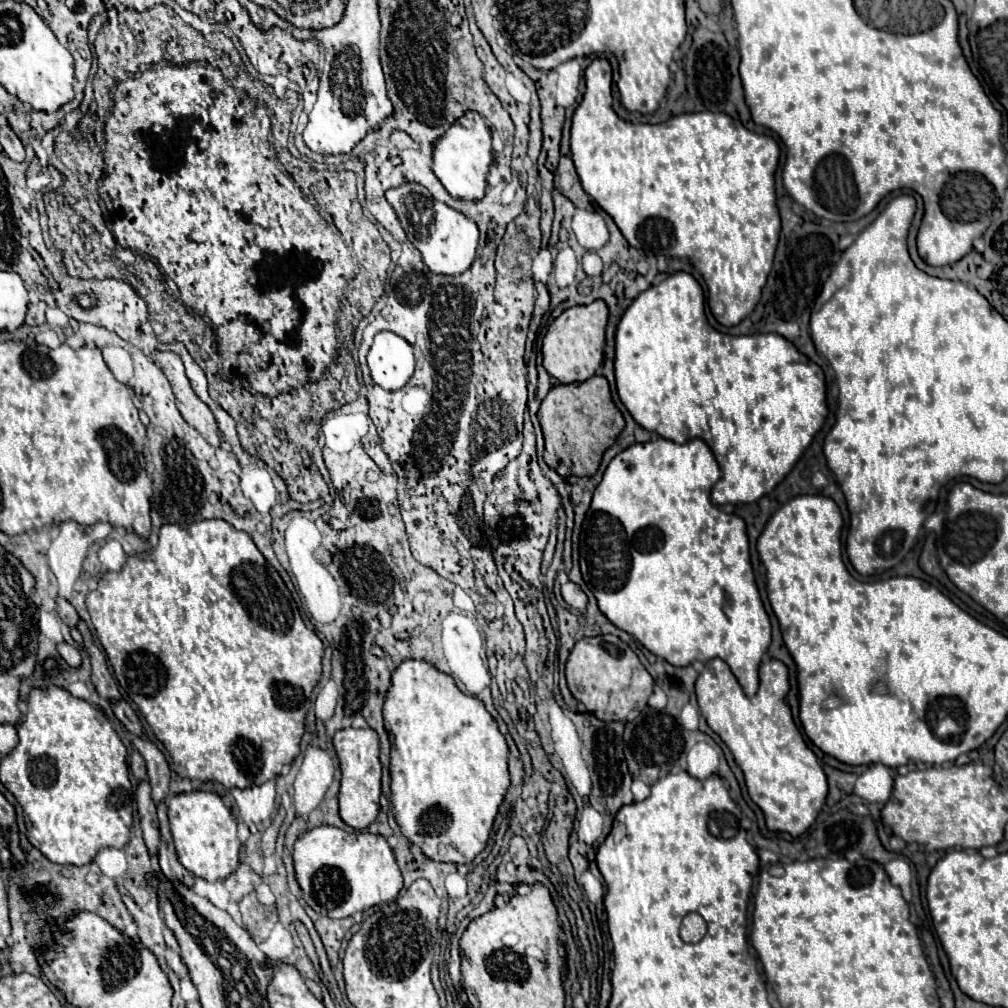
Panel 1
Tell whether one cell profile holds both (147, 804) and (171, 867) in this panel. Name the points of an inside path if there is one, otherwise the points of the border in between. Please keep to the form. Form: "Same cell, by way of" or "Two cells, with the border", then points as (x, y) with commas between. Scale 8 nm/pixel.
Two cells, with the border (156, 805), (156, 813), (158, 816), (161, 833), (161, 843), (157, 855)

